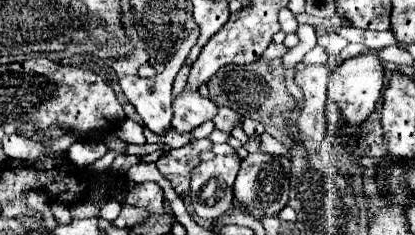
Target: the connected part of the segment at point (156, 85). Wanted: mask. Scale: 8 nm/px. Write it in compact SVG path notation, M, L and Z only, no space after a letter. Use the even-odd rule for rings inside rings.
M199 26L191 28L187 38L183 41L181 47L174 53L174 56L170 62L164 66L163 72L153 76L153 78L141 78L141 76L123 76L119 78L119 84L121 84L121 90L125 92L125 96L129 98L129 102L135 106L137 114L143 118L143 124L155 132L155 134L163 134L171 128L171 116L173 116L173 96L171 96L171 84L179 72L179 66L183 64L193 46L199 38Z

